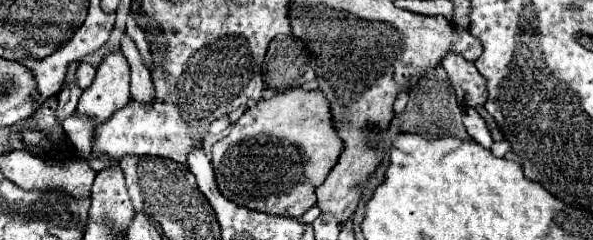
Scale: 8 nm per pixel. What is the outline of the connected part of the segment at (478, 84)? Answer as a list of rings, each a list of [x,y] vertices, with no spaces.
[[[447,55],[443,59],[443,69],[447,71],[447,77],[451,81],[451,87],[455,89],[457,101],[461,107],[479,107],[487,99],[485,79],[475,69],[475,63],[465,61],[461,55]]]

